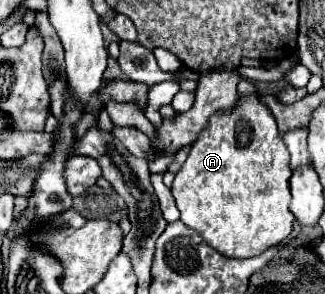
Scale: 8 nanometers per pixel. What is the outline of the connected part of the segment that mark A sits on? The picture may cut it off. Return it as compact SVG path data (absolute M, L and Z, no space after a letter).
M259 93L241 95L233 109L213 113L207 121L207 127L191 143L189 157L177 171L171 187L171 193L181 211L181 221L195 229L219 253L237 259L255 257L265 249L279 245L289 237L295 221L293 213L289 211L289 151L281 139L273 113L259 99Z

